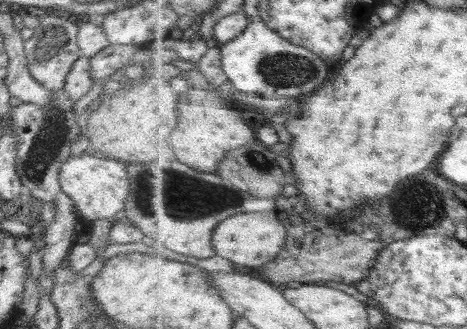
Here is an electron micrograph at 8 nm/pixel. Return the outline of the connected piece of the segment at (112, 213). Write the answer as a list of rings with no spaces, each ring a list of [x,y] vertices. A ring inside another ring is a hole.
[[[92,151],[79,157],[70,156],[60,166],[59,182],[61,190],[73,201],[80,220],[95,221],[122,217],[130,184],[125,162],[106,159]]]

